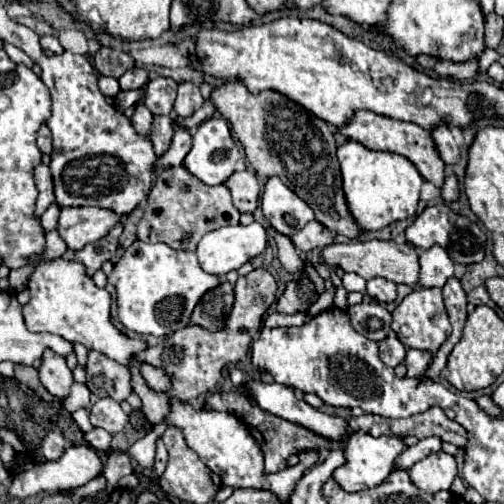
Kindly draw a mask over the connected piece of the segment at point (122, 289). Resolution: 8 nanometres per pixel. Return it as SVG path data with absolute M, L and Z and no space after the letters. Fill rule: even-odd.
M131 243L123 257L115 263L107 281L117 291L117 321L137 335L171 335L189 325L193 307L201 295L213 289L219 279L201 269L197 255L189 251L175 251L165 243Z

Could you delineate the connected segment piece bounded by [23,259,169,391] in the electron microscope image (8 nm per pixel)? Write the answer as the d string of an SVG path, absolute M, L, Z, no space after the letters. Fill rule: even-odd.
M55 259L51 263L39 263L39 267L35 269L35 273L29 277L29 303L27 309L23 309L23 319L29 331L41 333L55 333L67 341L77 341L83 343L87 349L95 349L105 353L107 357L129 365L131 361L135 365L139 365L143 377L147 379L149 387L153 387L155 391L167 391L169 387L169 377L151 365L141 365L133 359L135 353L143 351L147 345L141 339L129 339L127 335L119 333L113 323L111 323L111 297L105 289L95 287L95 283L91 281L91 277L85 275L85 267L81 267L81 263L73 263L73 261L65 261L65 259Z

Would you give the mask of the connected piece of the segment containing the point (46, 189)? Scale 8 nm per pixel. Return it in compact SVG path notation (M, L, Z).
M39 163L35 167L35 185L39 189L39 197L37 197L37 205L35 205L35 217L41 217L45 213L45 209L53 203L53 179L49 175L49 167Z

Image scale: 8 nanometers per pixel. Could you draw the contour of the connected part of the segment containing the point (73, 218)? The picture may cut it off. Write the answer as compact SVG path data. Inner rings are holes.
M67 207L61 209L57 231L67 243L67 249L79 251L85 245L105 237L117 221L119 217L113 211L99 207Z

